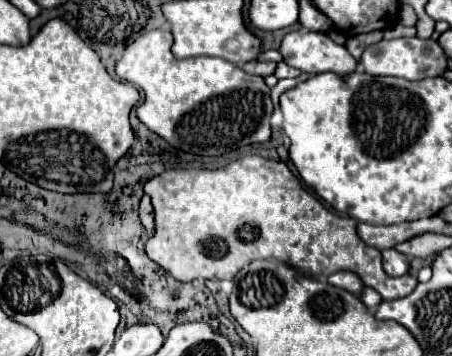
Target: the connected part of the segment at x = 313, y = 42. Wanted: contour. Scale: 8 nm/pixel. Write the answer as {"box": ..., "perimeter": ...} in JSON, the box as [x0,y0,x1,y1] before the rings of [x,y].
{"box":[279,31,357,79],"perimeter":[[[291,31],[285,35],[279,51],[287,65],[303,73],[315,75],[331,71],[345,79],[357,67],[357,61],[349,55],[349,51],[331,41],[325,33]]]}

